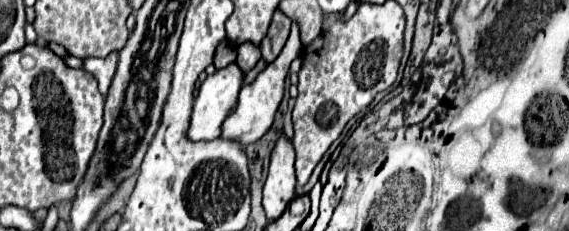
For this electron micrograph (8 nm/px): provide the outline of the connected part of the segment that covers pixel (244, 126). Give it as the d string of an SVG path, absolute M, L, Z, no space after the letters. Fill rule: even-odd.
M293 23L293 29L291 29L291 35L289 35L289 41L285 45L285 51L281 51L281 55L273 61L273 65L267 65L253 83L249 85L243 85L241 93L239 93L239 99L237 99L237 105L231 109L231 113L227 115L225 123L223 123L223 133L221 137L225 139L233 139L233 141L239 141L241 145L249 145L249 143L255 143L257 139L261 139L269 127L273 125L273 119L275 119L275 113L279 109L279 103L283 99L283 91L285 91L285 75L289 71L289 65L291 61L301 53L301 39L299 39L299 27Z

